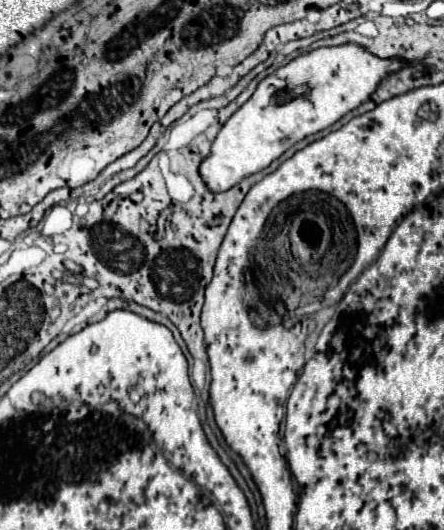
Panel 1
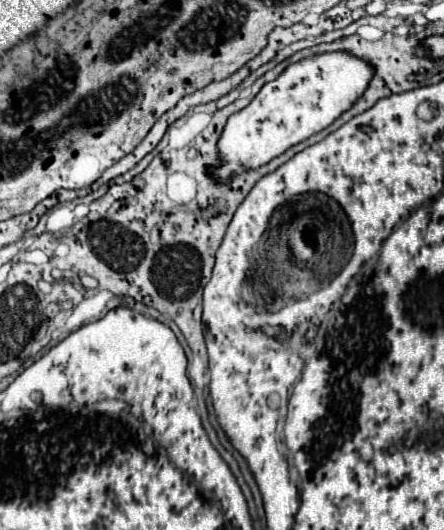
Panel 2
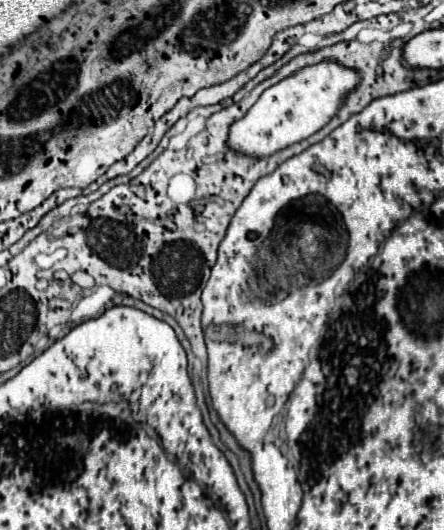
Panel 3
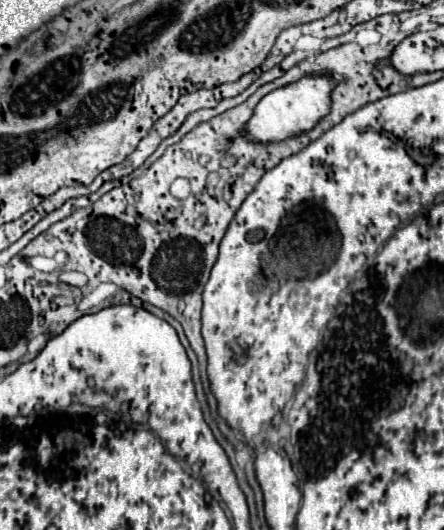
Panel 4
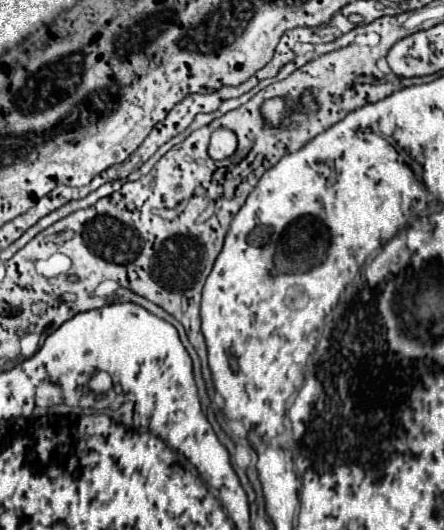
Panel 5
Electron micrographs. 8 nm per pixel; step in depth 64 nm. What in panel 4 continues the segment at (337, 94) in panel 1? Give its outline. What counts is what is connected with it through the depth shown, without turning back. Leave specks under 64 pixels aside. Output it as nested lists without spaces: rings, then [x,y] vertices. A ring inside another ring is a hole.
[[[306,76],[302,80],[298,80],[296,84],[278,88],[274,92],[270,92],[268,96],[264,96],[254,114],[252,120],[248,122],[248,138],[258,140],[258,142],[278,142],[284,140],[288,136],[294,136],[296,132],[306,132],[310,128],[314,128],[316,120],[320,120],[322,116],[328,114],[330,108],[330,90],[334,88],[334,80],[326,78],[326,76]]]

